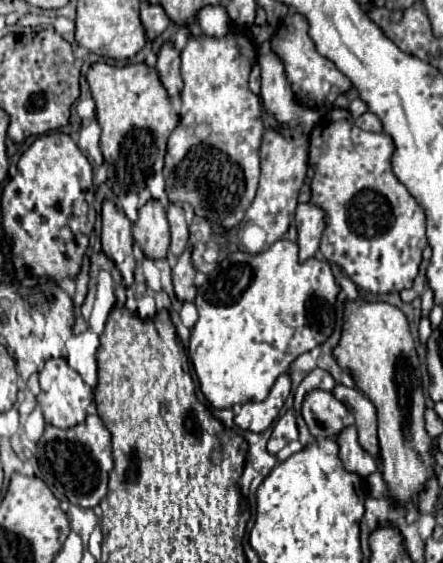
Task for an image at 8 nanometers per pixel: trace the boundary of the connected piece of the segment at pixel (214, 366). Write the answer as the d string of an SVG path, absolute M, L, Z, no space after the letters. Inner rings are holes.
M290 240L274 242L262 254L232 252L228 254L206 284L198 288L196 310L198 322L192 328L188 354L194 364L200 390L212 408L232 408L248 400L264 400L276 382L276 378L288 372L290 362L296 356L320 346L334 330L334 306L338 284L326 260L310 258L304 264L298 262L298 246Z

